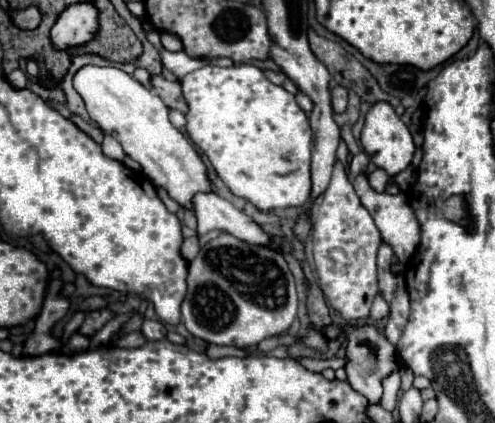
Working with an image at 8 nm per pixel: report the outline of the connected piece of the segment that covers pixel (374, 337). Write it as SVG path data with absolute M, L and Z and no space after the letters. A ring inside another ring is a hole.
M364 325L364 327L342 327L346 331L346 339L348 339L348 365L346 365L346 375L348 375L348 383L352 385L352 389L356 389L358 393L362 393L370 403L378 403L382 397L382 385L380 381L390 375L394 369L398 369L398 357L396 357L396 347L384 337L384 333L380 333L374 325Z

